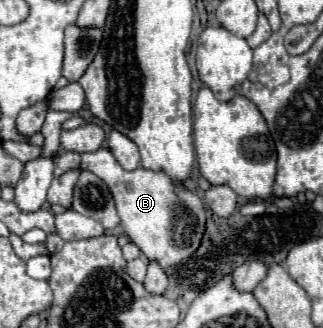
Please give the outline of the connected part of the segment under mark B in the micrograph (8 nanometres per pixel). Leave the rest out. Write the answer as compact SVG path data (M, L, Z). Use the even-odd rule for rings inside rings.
M106 148L82 154L80 170L88 170L106 182L116 202L120 226L124 228L128 238L142 250L142 254L148 260L156 260L166 274L172 274L176 270L176 264L196 254L206 230L204 204L196 194L192 194L184 186L174 186L164 172L152 172L146 168L138 168L132 172L122 170L114 154Z

